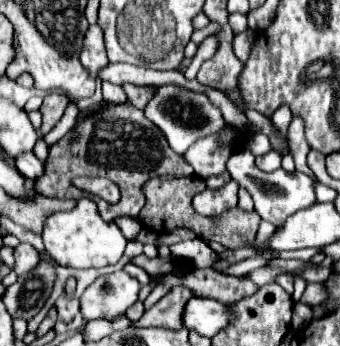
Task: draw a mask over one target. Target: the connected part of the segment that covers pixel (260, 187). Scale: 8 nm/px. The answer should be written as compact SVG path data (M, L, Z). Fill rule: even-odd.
M242 148L240 152L236 152L230 160L228 160L228 172L230 176L250 192L252 200L254 200L254 208L256 212L262 216L262 220L272 222L274 226L284 224L284 220L292 214L296 214L298 210L310 208L312 204L316 204L316 192L314 192L314 180L302 172L286 172L286 170L276 170L276 172L260 172L260 168L256 168L254 164L254 154L248 148Z

